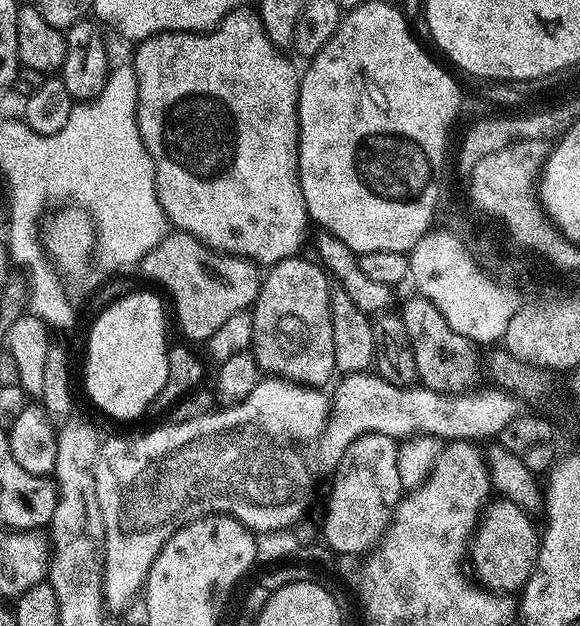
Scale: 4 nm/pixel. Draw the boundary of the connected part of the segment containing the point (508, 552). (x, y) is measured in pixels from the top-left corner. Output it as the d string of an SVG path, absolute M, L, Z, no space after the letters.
M506 499L492 500L484 508L469 546L469 565L473 573L475 568L474 576L488 590L515 595L531 578L531 572L535 570L539 558L541 544L540 530L535 530L535 525L531 521L534 521L532 514L517 507L517 503Z

